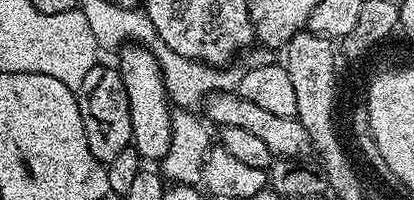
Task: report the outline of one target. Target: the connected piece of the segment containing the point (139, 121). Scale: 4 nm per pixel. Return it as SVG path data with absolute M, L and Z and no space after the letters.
M125 46L119 55L118 70L122 77L122 85L126 85L126 97L130 101L132 114L132 142L137 153L145 160L158 161L164 156L166 149L170 149L174 110L172 103L169 102L166 85L163 83L159 61L144 46Z

